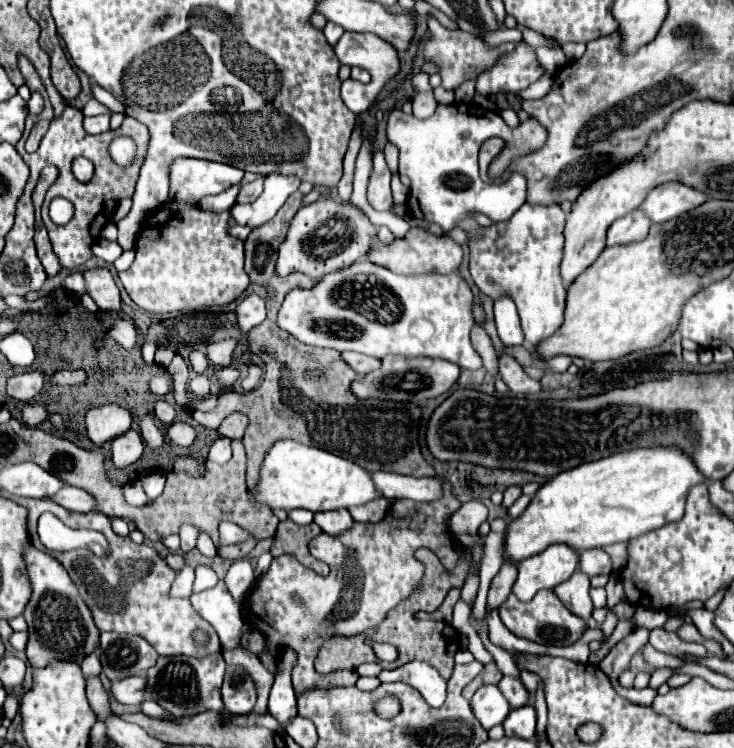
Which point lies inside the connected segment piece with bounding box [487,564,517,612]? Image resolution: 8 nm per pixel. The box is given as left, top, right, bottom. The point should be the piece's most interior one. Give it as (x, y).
(501, 588)

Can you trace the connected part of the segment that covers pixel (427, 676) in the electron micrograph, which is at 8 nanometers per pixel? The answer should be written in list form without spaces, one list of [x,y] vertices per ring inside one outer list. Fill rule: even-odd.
[[[407,662],[395,670],[383,670],[379,674],[381,682],[405,682],[413,686],[425,702],[429,702],[433,708],[439,708],[445,702],[447,694],[447,680],[441,678],[441,674],[429,666],[427,662]]]

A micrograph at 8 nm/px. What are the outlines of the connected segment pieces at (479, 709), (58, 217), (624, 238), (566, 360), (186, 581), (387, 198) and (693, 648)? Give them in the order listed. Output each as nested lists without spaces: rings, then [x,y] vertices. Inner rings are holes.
[[[483,686],[481,690],[477,690],[471,698],[471,708],[475,718],[487,730],[501,724],[511,710],[509,702],[505,700],[505,696],[499,692],[497,686]]]
[[[57,197],[53,199],[49,207],[49,216],[57,225],[65,225],[74,215],[74,207],[68,200]]]
[[[633,210],[629,212],[629,216],[615,220],[615,224],[607,232],[607,244],[615,246],[615,244],[629,244],[629,242],[643,240],[651,224],[653,222],[641,210]]]
[[[555,356],[551,360],[547,360],[549,372],[565,372],[571,366],[571,358],[569,356]]]
[[[183,568],[173,580],[170,595],[173,598],[189,598],[193,594],[193,580],[195,580],[193,568]]]
[[[375,152],[373,156],[373,172],[369,178],[369,188],[367,188],[367,200],[375,210],[393,210],[395,214],[403,216],[405,208],[403,206],[395,206],[393,208],[393,198],[391,198],[391,172],[385,164],[383,152]]]
[[[653,628],[649,632],[649,644],[665,654],[675,654],[675,656],[683,656],[683,654],[693,654],[693,656],[707,656],[707,650],[701,644],[691,644],[691,642],[683,642],[677,638],[677,634],[669,634],[661,628]]]

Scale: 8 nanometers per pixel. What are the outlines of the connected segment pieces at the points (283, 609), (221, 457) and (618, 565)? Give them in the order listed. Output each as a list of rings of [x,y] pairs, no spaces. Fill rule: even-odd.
[[[437,474],[435,478],[443,488],[443,496],[439,500],[415,502],[401,498],[391,504],[385,518],[377,524],[353,522],[353,528],[349,528],[349,532],[343,532],[341,536],[329,536],[325,532],[315,536],[309,544],[309,550],[317,560],[329,564],[329,576],[319,576],[311,568],[299,564],[295,556],[285,554],[275,558],[269,572],[261,580],[257,580],[255,590],[251,590],[249,594],[249,598],[253,598],[249,606],[273,608],[273,626],[251,614],[253,626],[267,638],[267,648],[261,654],[261,660],[271,674],[277,674],[281,648],[285,644],[295,648],[299,654],[297,666],[293,668],[295,692],[305,692],[311,688],[353,686],[357,682],[359,676],[355,672],[331,672],[321,676],[313,668],[315,652],[321,648],[321,642],[333,634],[351,636],[379,626],[385,620],[387,612],[413,592],[413,588],[423,578],[423,564],[413,556],[417,548],[433,550],[449,570],[455,568],[461,546],[457,544],[457,540],[453,540],[447,522],[449,516],[459,510],[461,502],[455,498],[449,480]],[[293,594],[297,594],[299,600],[293,600]]]
[[[227,436],[215,438],[209,446],[209,458],[215,460],[217,464],[227,464],[232,456],[231,442],[231,438],[227,438]]]
[[[613,544],[613,546],[607,546],[605,552],[609,552],[611,560],[613,560],[613,572],[621,570],[625,564],[627,564],[627,544]]]

